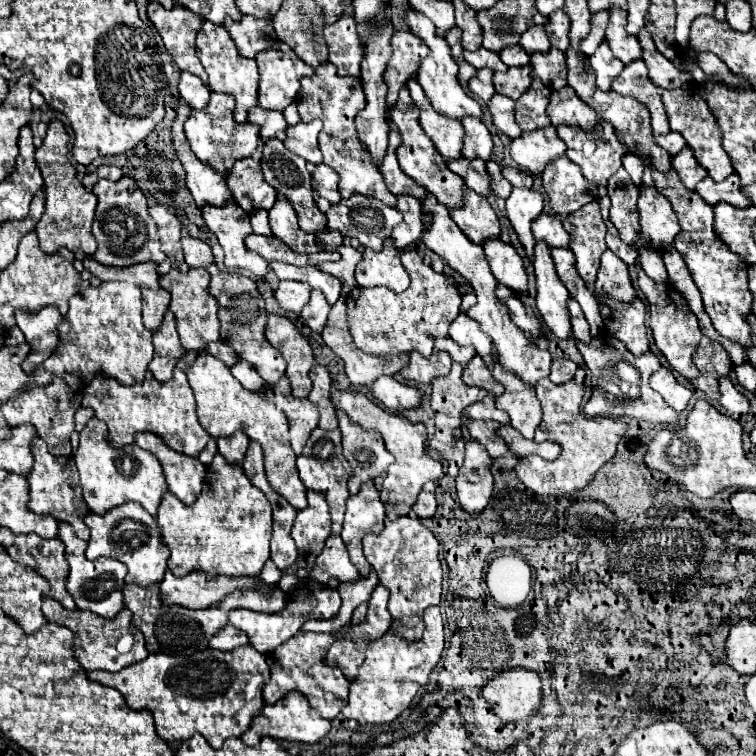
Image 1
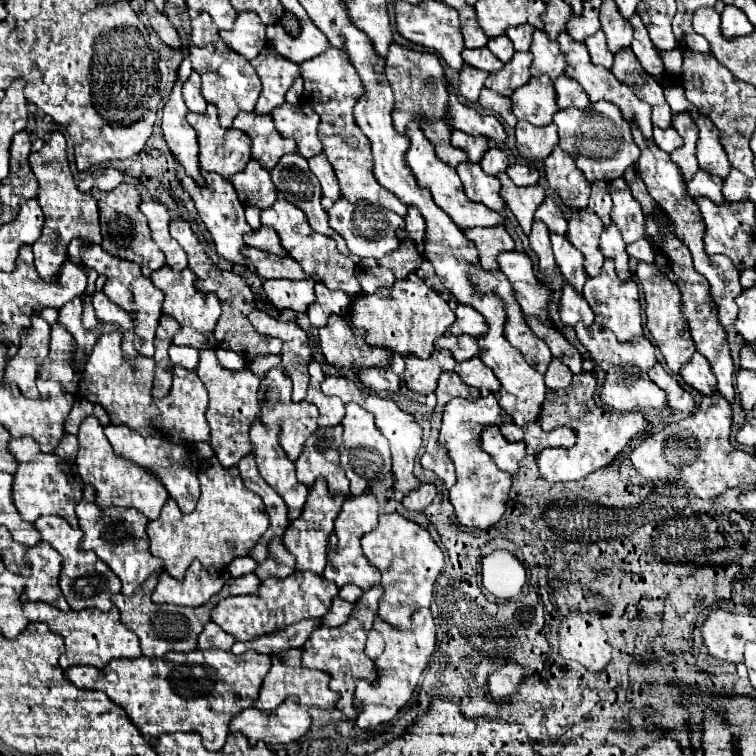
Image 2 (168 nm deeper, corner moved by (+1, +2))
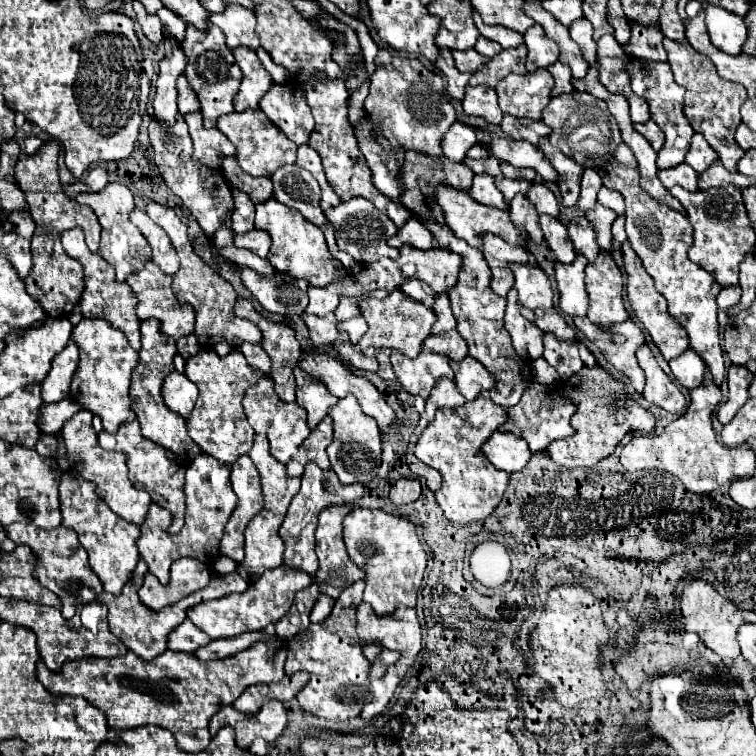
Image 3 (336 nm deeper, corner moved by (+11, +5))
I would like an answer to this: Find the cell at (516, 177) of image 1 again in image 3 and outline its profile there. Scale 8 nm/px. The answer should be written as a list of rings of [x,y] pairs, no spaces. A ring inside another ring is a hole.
[[[501,163],[501,171],[507,179],[527,179],[527,181],[533,181],[535,179],[535,171],[533,169],[519,169],[519,167],[513,167],[511,163]]]

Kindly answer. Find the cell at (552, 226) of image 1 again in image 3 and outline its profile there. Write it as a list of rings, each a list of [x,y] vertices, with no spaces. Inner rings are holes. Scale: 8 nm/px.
[[[533,185],[527,193],[527,199],[535,205],[539,215],[551,215],[557,217],[559,215],[559,205],[555,195],[545,187],[545,185]]]

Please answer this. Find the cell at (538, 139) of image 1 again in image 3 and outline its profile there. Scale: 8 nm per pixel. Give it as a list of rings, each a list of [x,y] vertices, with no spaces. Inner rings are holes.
[[[505,115],[501,121],[501,129],[503,133],[507,133],[511,139],[515,141],[529,141],[533,145],[539,143],[541,137],[549,135],[549,127],[543,121],[531,121],[531,119],[519,119],[519,117],[511,117]]]

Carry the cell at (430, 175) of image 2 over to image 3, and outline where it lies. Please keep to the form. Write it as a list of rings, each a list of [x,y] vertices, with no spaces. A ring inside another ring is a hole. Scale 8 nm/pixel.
[[[437,187],[437,203],[441,203],[441,209],[445,211],[445,221],[451,227],[451,231],[465,239],[471,247],[481,249],[481,235],[483,233],[493,233],[499,235],[501,239],[505,239],[509,245],[523,245],[527,239],[527,233],[517,229],[511,219],[509,219],[509,211],[501,211],[497,207],[489,207],[489,205],[481,205],[475,199],[471,199],[465,191],[453,191],[451,187]]]

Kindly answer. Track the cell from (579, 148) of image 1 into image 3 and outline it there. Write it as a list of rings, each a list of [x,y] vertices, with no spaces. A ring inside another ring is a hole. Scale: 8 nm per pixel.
[[[573,91],[569,95],[553,97],[543,111],[543,123],[551,127],[551,145],[557,145],[561,153],[581,163],[581,167],[597,169],[601,167],[601,163],[609,163],[613,151],[623,143],[617,121],[609,113],[607,103],[589,93]]]

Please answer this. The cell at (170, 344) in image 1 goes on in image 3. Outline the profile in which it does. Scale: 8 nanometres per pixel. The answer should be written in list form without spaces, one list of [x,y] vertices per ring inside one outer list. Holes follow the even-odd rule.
[[[147,319],[141,323],[141,343],[143,347],[139,351],[139,365],[137,365],[137,371],[133,373],[133,383],[131,383],[131,409],[137,415],[143,437],[177,453],[183,461],[189,463],[201,453],[201,449],[197,447],[197,443],[193,443],[193,439],[189,439],[185,419],[181,419],[173,411],[167,411],[161,397],[163,379],[171,371],[175,371],[173,367],[173,355],[177,353],[175,339],[169,339],[169,335],[161,333],[161,323],[157,323],[157,319]]]

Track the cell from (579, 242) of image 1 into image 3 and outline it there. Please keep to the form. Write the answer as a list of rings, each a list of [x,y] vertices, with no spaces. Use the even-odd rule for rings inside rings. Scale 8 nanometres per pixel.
[[[575,217],[573,221],[569,221],[567,231],[569,231],[569,237],[573,241],[575,253],[583,255],[589,263],[593,263],[593,259],[599,253],[599,247],[595,243],[595,233],[593,233],[589,221],[585,217]]]

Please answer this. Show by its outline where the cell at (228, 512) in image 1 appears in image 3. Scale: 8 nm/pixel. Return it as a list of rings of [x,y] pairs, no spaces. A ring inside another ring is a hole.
[[[197,455],[193,463],[187,469],[185,475],[185,497],[187,497],[187,517],[181,533],[169,535],[167,527],[171,525],[173,515],[153,503],[149,507],[149,513],[145,517],[145,523],[141,525],[141,535],[137,539],[137,549],[141,559],[149,565],[149,573],[153,573],[161,583],[169,583],[169,567],[173,561],[181,557],[193,557],[203,563],[213,563],[219,557],[219,543],[225,529],[225,523],[229,521],[229,515],[233,513],[233,507],[237,505],[237,495],[231,489],[229,483],[229,467],[211,455]]]

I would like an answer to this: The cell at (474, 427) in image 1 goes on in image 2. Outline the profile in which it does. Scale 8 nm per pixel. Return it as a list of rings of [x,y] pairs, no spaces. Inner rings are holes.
[[[489,426],[487,430],[483,430],[481,448],[495,460],[501,470],[509,474],[515,474],[521,460],[525,458],[525,442],[505,440],[497,426]]]

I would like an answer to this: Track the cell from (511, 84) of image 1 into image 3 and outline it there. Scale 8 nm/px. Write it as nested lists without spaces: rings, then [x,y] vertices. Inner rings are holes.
[[[519,45],[515,49],[503,49],[499,55],[489,59],[485,65],[481,65],[469,85],[487,85],[487,87],[497,87],[501,79],[505,79],[509,73],[527,73],[525,69],[525,57],[527,57],[527,47]]]

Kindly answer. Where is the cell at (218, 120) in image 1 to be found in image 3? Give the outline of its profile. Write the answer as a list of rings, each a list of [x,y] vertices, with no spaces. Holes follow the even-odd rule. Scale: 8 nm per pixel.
[[[189,113],[183,115],[183,119],[189,125],[189,133],[193,139],[193,157],[201,163],[205,163],[207,167],[219,169],[221,167],[221,159],[231,157],[237,153],[237,149],[233,147],[233,143],[219,131],[219,129],[205,129],[203,127],[203,117],[201,113]]]

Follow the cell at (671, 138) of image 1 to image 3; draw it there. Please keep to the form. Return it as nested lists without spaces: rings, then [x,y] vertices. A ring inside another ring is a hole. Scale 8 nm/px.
[[[647,121],[647,123],[637,123],[635,125],[635,129],[651,143],[651,147],[655,149],[655,151],[659,151],[661,147],[663,147],[663,143],[665,143],[665,137],[663,137],[663,131],[653,123],[653,121]]]

